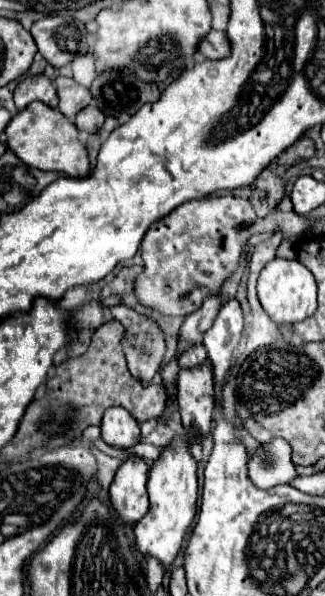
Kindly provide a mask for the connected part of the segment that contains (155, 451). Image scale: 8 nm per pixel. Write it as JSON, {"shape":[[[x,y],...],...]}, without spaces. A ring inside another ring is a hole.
{"shape":[[[140,441],[134,449],[128,449],[128,451],[130,451],[130,453],[138,453],[138,455],[148,457],[148,459],[158,459],[158,457],[162,457],[164,449],[166,449],[166,447],[160,447],[160,445],[152,445],[152,443]]]}

